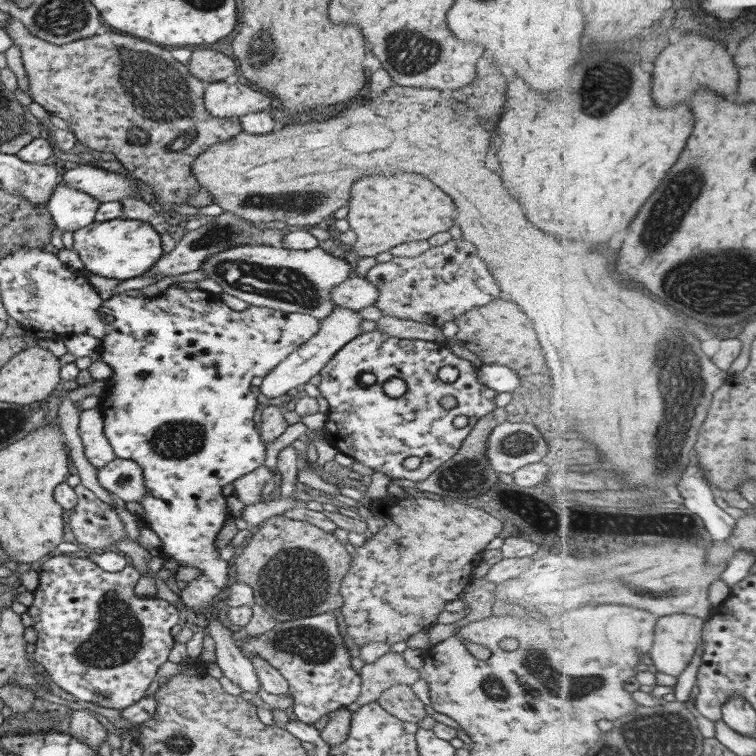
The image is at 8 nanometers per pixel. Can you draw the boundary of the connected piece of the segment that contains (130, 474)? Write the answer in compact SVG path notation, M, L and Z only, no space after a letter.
M114 458L97 470L97 479L102 488L116 494L125 503L140 503L147 493L143 468L132 459Z

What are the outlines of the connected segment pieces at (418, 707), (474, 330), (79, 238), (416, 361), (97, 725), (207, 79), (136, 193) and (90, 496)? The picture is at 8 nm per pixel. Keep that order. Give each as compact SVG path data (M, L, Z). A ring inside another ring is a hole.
M397 684L382 692L377 703L392 716L404 722L417 723L427 716L422 700L407 684Z
M498 298L489 303L486 306L468 310L466 314L453 320L458 326L458 332L453 336L455 342L477 354L482 362L510 367L519 376L546 372L542 346L526 314L514 304L514 301Z
M115 218L111 221L95 220L73 232L73 249L80 256L85 270L90 273L116 278L119 281L142 276L163 255L161 234L149 223L141 220Z
M377 330L364 332L356 338L349 340L331 359L322 367L319 372L322 376L317 386L321 396L326 398L329 411L328 418L323 427L324 437L327 441L336 446L342 455L351 456L364 466L374 471L382 472L393 478L406 478L412 482L423 481L441 464L452 460L456 451L460 448L462 441L470 432L473 424L485 414L491 413L496 406L494 397L498 394L495 390L484 386L477 377L477 368L470 363L454 355L446 344L440 342L428 342L427 340L406 340L396 336L388 336ZM442 366L454 366L458 368L460 375L454 382L443 382L438 378L438 370ZM372 372L376 374L376 384L360 388L360 376ZM390 378L401 378L407 386L407 391L402 397L392 398L384 392L383 384ZM444 396L454 396L456 407L446 410L440 405L440 399ZM456 416L468 416L468 424L463 428L452 425ZM408 456L421 458L421 465L415 470L409 470L402 466L402 462Z
M82 708L73 709L69 723L69 733L85 742L95 751L98 751L102 740L107 738L107 730L92 714L92 711Z
M194 50L187 66L192 76L206 84L224 81L238 67L235 60L214 50Z
M92 164L72 168L72 170L64 172L59 181L60 179L70 188L81 190L101 203L121 202L124 197L142 199L140 189L130 179Z
M81 484L73 489L77 494L77 503L70 510L70 528L78 545L106 552L110 546L129 536L124 522L112 506Z

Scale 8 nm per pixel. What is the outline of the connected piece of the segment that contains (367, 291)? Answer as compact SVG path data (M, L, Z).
M350 276L331 290L332 302L336 306L360 311L376 304L379 290L365 277Z

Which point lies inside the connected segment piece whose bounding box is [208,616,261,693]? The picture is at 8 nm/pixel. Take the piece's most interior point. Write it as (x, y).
(237, 667)

